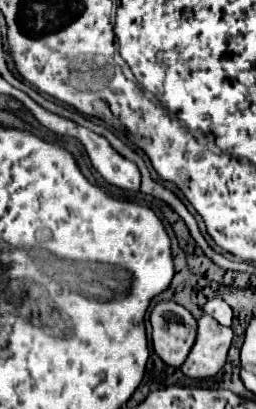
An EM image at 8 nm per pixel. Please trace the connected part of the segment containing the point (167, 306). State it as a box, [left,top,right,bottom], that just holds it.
[151,302,197,368]

